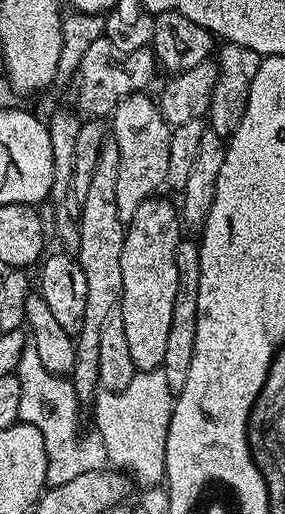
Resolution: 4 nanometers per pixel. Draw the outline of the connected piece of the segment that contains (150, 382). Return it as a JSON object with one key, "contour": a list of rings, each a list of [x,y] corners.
{"contour":[[[164,369],[137,372],[131,379],[130,385],[122,391],[101,388],[93,396],[92,405],[94,405],[94,421],[98,429],[96,433],[107,450],[109,462],[128,472],[143,488],[161,484],[165,478],[166,437],[169,436],[169,423],[174,405],[174,393],[169,389]]]}

